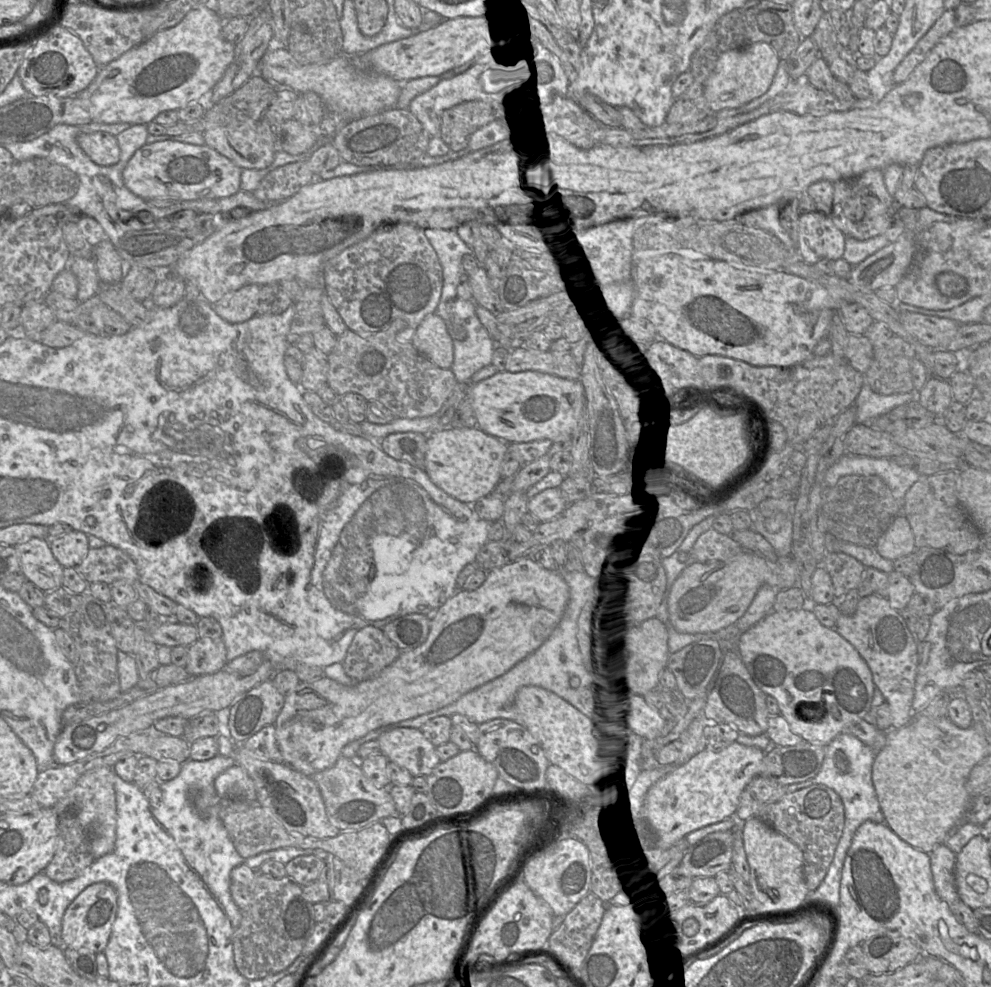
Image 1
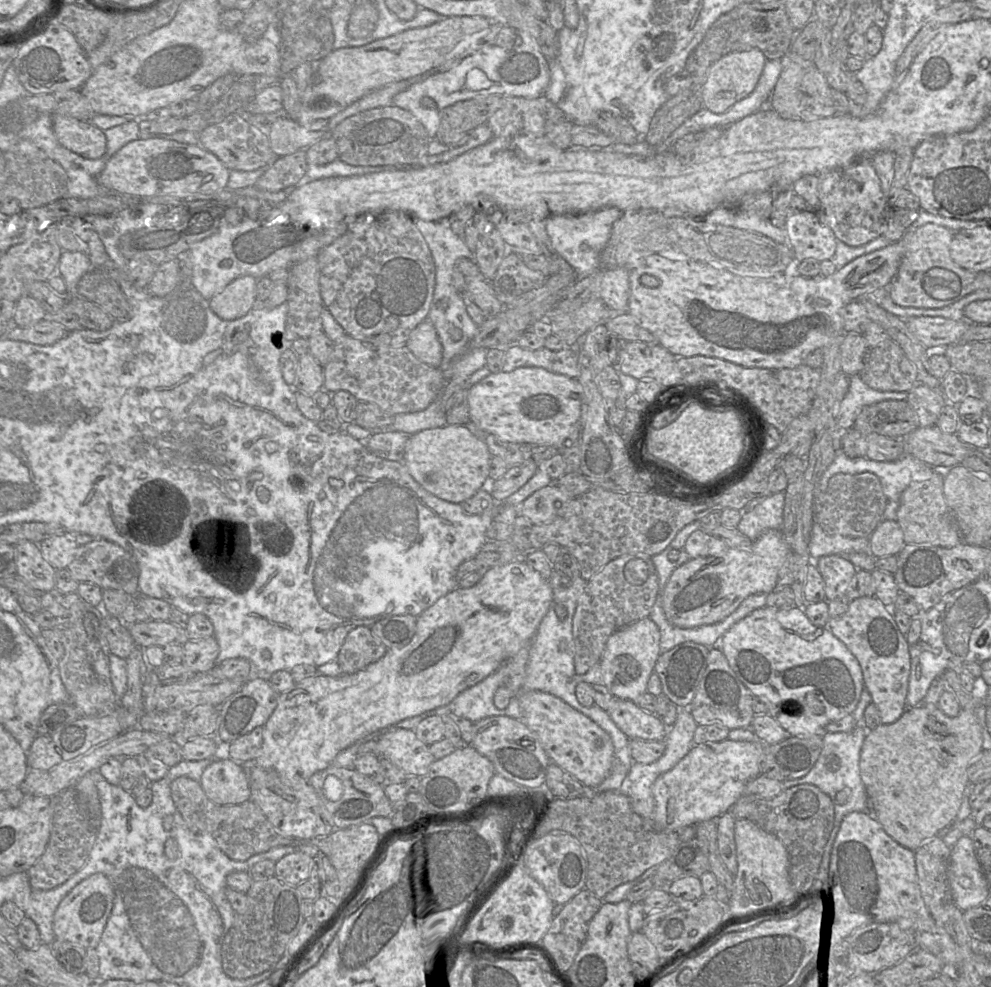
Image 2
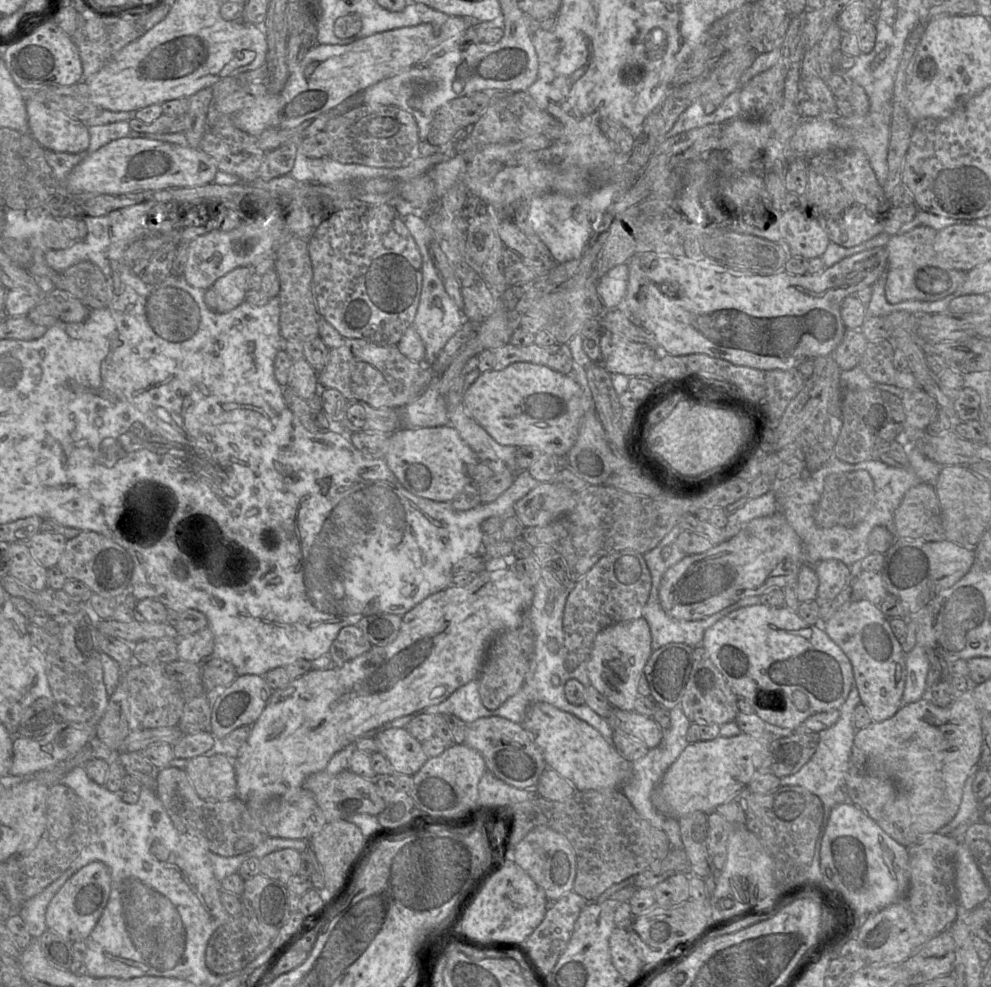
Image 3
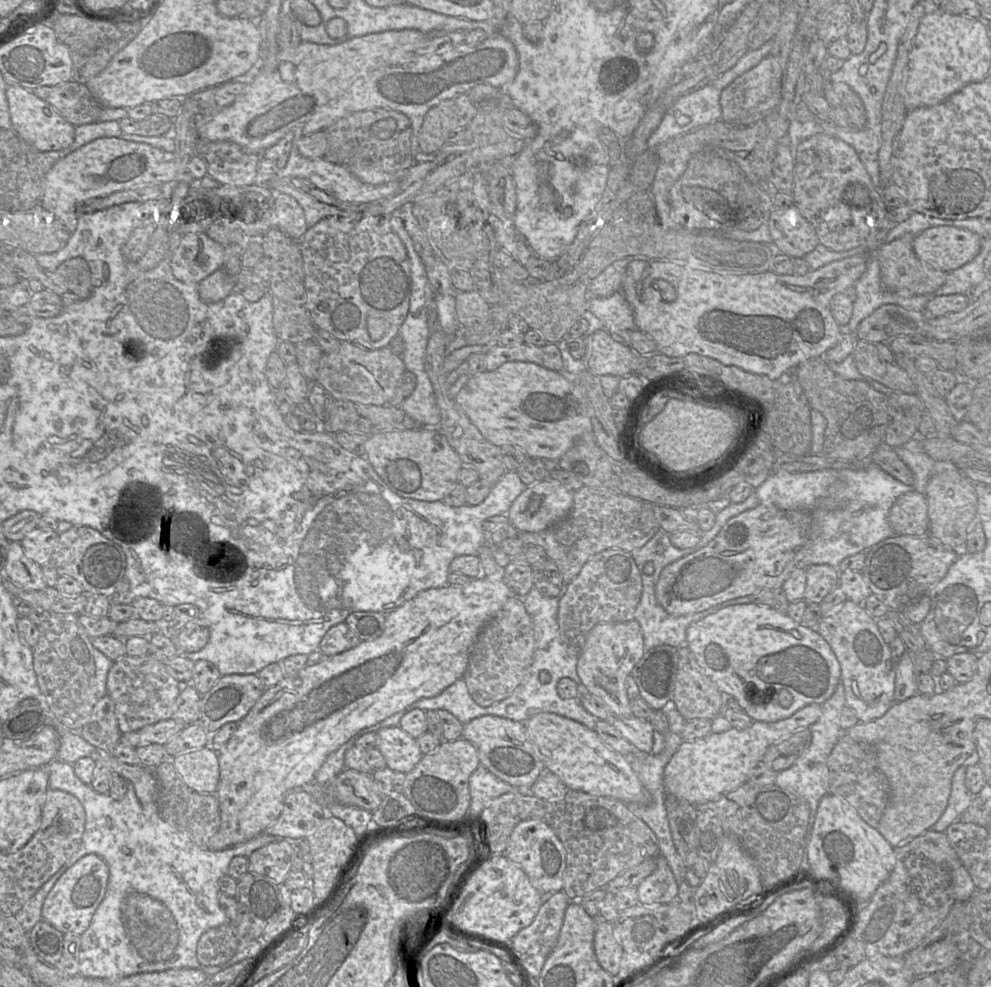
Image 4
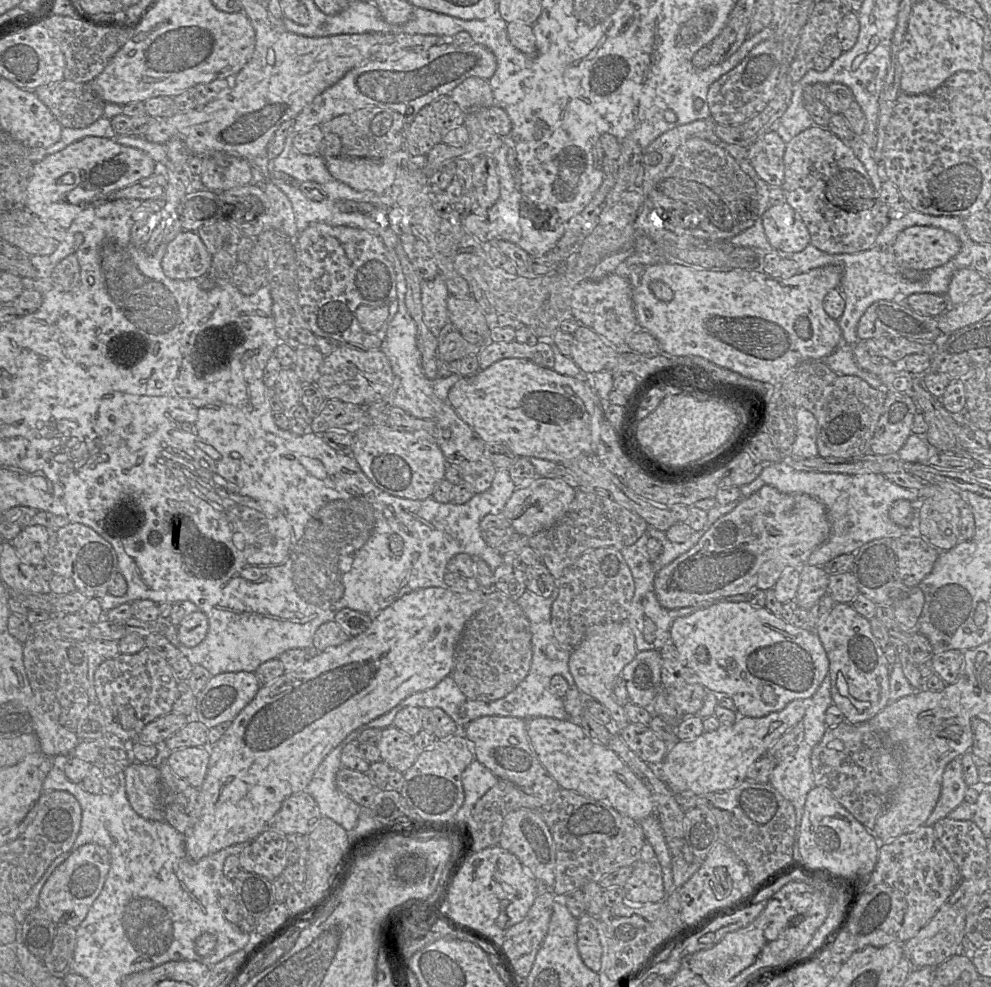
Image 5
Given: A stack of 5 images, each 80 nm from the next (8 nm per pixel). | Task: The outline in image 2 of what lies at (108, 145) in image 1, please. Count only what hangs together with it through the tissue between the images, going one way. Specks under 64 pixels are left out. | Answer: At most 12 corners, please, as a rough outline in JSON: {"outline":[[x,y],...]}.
{"outline":[[51,115],[59,143],[87,159],[106,155],[103,130]]}

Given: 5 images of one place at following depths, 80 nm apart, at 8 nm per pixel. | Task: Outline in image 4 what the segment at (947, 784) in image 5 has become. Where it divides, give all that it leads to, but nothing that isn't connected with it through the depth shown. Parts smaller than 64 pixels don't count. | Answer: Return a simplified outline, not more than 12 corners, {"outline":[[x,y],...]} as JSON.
{"outline":[[965,766],[955,771],[947,807],[931,830],[945,833],[969,808]]}

